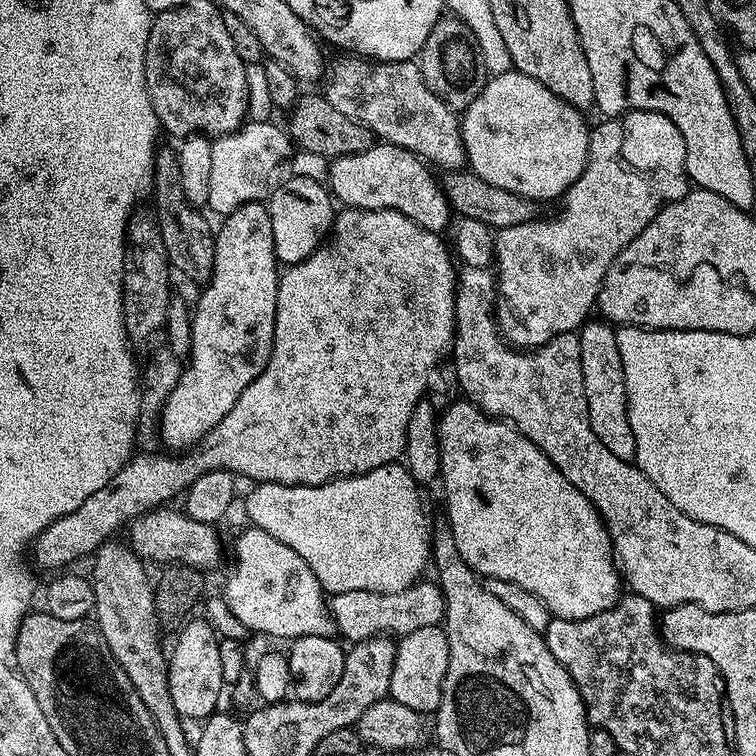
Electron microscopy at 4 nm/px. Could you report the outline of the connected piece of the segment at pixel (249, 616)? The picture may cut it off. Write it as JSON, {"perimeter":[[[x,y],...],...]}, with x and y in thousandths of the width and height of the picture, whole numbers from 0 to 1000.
{"perimeter":[[[324,698],[324,704],[312,714],[312,742],[296,767],[296,794],[308,817],[333,836],[351,836],[377,849],[392,847],[396,841],[439,841],[444,836],[444,824],[434,808],[431,784],[421,765],[415,765],[415,754],[410,754],[410,749],[405,749],[405,743],[399,743],[399,738],[394,738],[394,733],[389,733],[378,717],[368,717],[362,706],[345,698]]]}

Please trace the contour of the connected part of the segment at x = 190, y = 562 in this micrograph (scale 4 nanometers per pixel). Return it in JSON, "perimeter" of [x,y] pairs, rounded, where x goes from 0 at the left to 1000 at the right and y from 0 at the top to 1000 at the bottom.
{"perimeter":[[[213,669],[168,694],[167,718],[192,743],[202,741],[210,749],[242,746],[250,751],[271,754],[270,751],[286,751],[291,746],[291,709],[286,702],[279,693],[254,688],[242,675],[231,677],[228,669]]]}

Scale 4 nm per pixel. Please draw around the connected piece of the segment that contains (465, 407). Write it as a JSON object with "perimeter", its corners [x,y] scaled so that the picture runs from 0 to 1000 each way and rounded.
{"perimeter":[[[618,526],[604,529],[589,545],[581,546],[579,565],[582,567],[581,634],[587,635],[587,667],[593,671],[590,692],[593,700],[598,702],[601,722],[606,728],[610,743],[622,749],[631,763],[647,762],[655,770],[667,767],[706,786],[706,791],[716,794],[726,811],[738,820],[774,820],[796,807],[807,807],[813,802],[815,795],[823,787],[823,758],[815,745],[810,729],[810,714],[804,709],[804,698],[799,694],[799,687],[794,684],[794,677],[780,664],[780,659],[775,659],[775,653],[770,653],[765,643],[759,643],[746,631],[743,622],[738,622],[738,616],[733,616],[733,611],[722,606],[718,595],[706,590],[706,585],[701,585],[701,579],[692,577],[684,566],[679,566],[676,561],[657,552],[647,550],[644,545],[639,545]]]}

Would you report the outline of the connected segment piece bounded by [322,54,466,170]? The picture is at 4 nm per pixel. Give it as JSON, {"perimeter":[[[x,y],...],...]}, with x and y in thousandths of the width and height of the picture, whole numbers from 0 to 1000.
{"perimeter":[[[470,71],[451,74],[455,74],[451,79],[444,79],[440,85],[438,81],[437,94],[431,101],[434,118],[427,118],[426,122],[437,140],[443,140],[450,149],[488,169],[493,181],[501,183],[507,189],[542,198],[549,206],[578,224],[582,221],[582,225],[608,225],[615,221],[612,183],[608,180],[604,149],[594,143],[590,135],[585,135],[585,130],[579,130],[579,124],[574,124],[569,114],[563,114],[554,83],[545,79],[499,82]]]}

